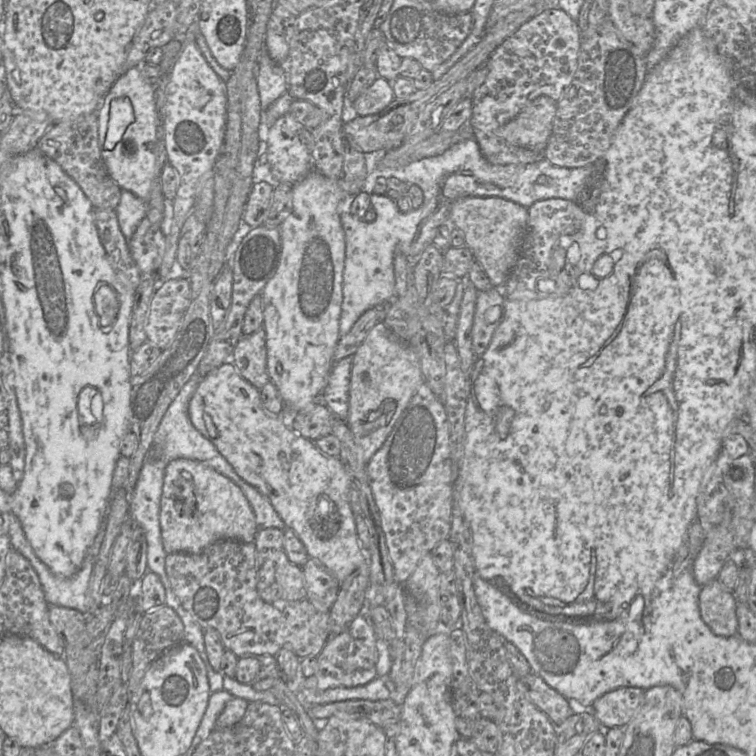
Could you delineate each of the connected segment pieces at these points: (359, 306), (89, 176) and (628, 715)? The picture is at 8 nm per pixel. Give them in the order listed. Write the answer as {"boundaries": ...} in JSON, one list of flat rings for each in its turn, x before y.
{"boundaries":[[[474,137,454,144,439,155,412,162,403,168,375,169,369,175,368,182,370,179,377,179,378,177,396,177,408,184,418,185,424,194,424,201,419,208,404,213,398,209,396,201,392,198,385,194,371,194,371,207,376,212,376,219,373,222,365,222,363,219,355,217,349,211,349,200,342,202,340,219,345,233,345,265,342,288,343,300,339,319,340,338,351,330,356,321,367,310,381,304,389,304,395,298,394,255,396,251,401,251,408,262,414,266,425,248,433,244,438,228,443,224,449,223,450,209,457,199,467,196,500,197,526,208,529,208,537,201,550,198,581,202,587,196,588,186,586,187,586,179,594,172,594,165,567,168,555,166,546,159,540,159,525,165,492,164,483,156]],[[96,112,54,123,39,139,37,149,54,160,80,186,94,209,115,210,122,189,109,175,99,147,99,119]],[[619,687,596,699,591,709,600,729,627,726,639,709,644,693,640,687]]]}

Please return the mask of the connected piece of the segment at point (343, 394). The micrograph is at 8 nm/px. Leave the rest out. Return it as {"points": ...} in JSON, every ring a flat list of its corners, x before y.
{"points":[[346,357,334,364,323,390,321,401,338,419,346,422,349,410,349,388,352,371,352,357]]}

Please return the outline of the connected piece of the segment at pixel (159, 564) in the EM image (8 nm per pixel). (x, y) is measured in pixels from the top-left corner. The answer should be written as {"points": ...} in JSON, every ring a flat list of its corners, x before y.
{"points":[[195,374,184,385,178,396,171,403,162,417,158,429,154,435,152,446,149,449,142,465,135,488,131,493,130,518,136,525,140,526,145,531,148,544,148,571,151,571,160,577,166,592,166,605,171,607,180,617,184,625,185,642,193,646,203,660,207,670,210,693,212,693,223,690,224,675,215,671,211,666,205,649,204,629,179,602,178,598,172,591,172,587,165,570,167,553,164,550,160,526,161,498,163,493,165,468,169,462,180,458,198,461,204,465,207,465,228,477,242,490,253,510,258,529,277,528,280,530,286,530,286,526,273,508,267,496,244,481,236,473,232,465,218,451,215,445,210,440,205,438,191,423,188,415,189,402,201,380,202,378]]}

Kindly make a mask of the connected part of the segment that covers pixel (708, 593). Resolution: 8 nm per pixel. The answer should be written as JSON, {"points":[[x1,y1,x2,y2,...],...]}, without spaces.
{"points":[[718,579,701,586,699,594,699,609,702,620,718,636,732,637,738,633,738,620,736,615,737,600,734,590,726,588]]}

